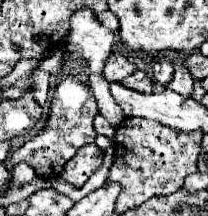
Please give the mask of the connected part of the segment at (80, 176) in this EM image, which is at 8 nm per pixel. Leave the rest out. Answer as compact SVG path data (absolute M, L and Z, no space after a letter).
M86 145L86 147L82 147L82 149L66 163L66 167L64 167L64 171L62 171L62 179L68 181L68 183L72 183L74 187L82 187L82 185L88 181L88 177L90 177L96 169L100 169L102 157L104 157L104 153L102 153L96 145Z

